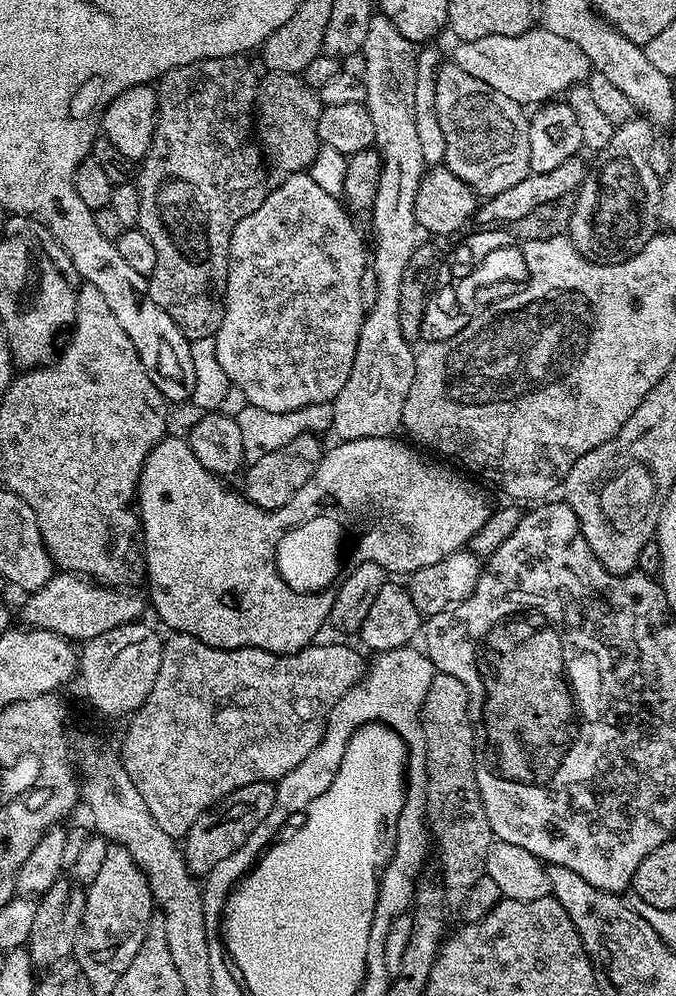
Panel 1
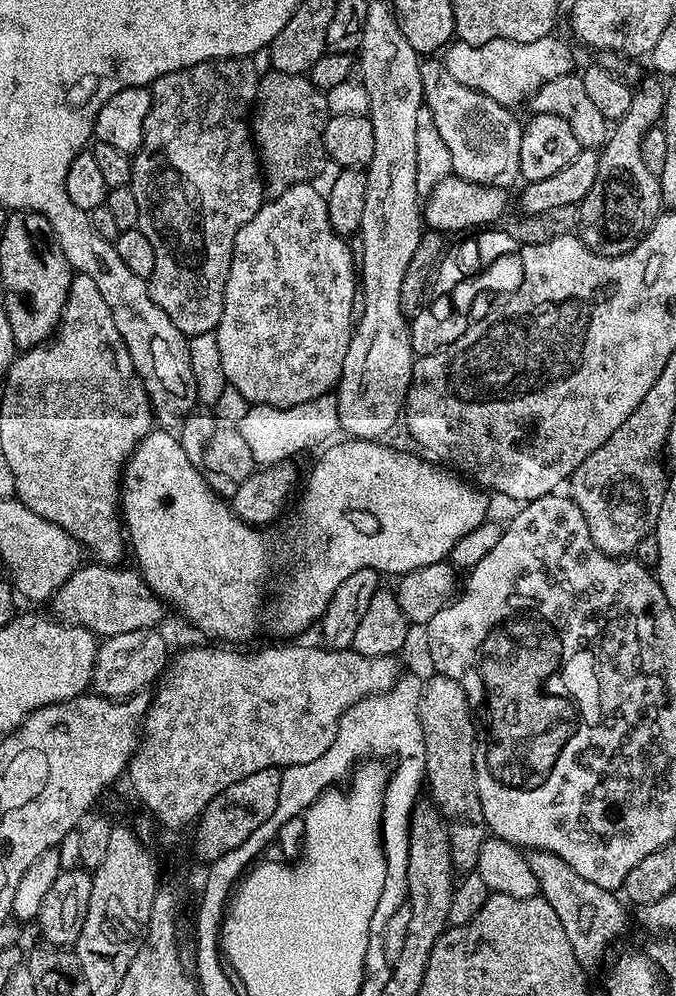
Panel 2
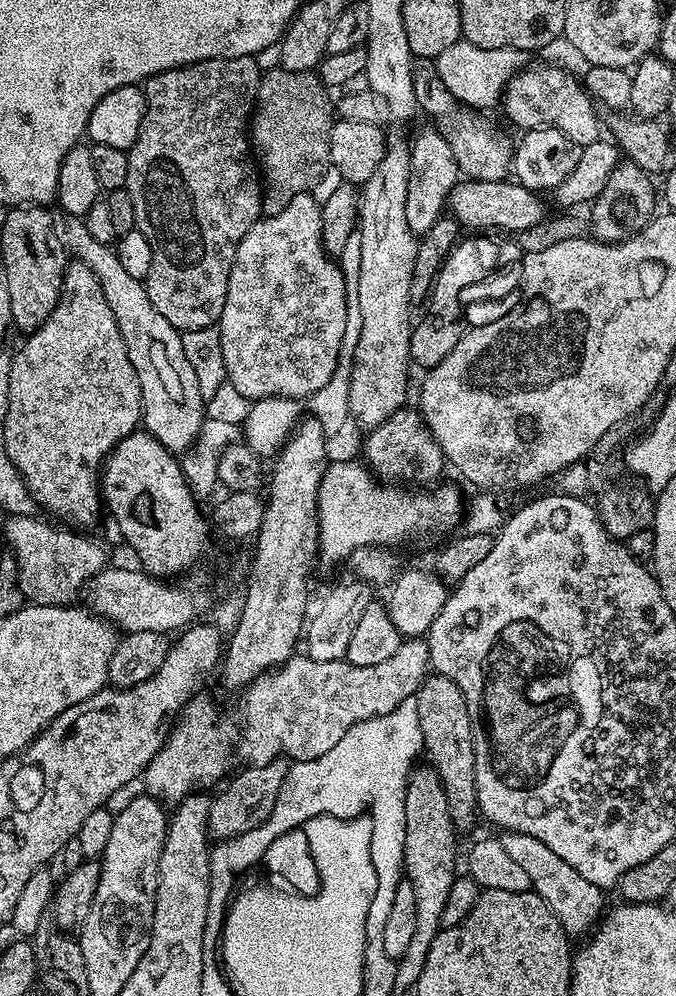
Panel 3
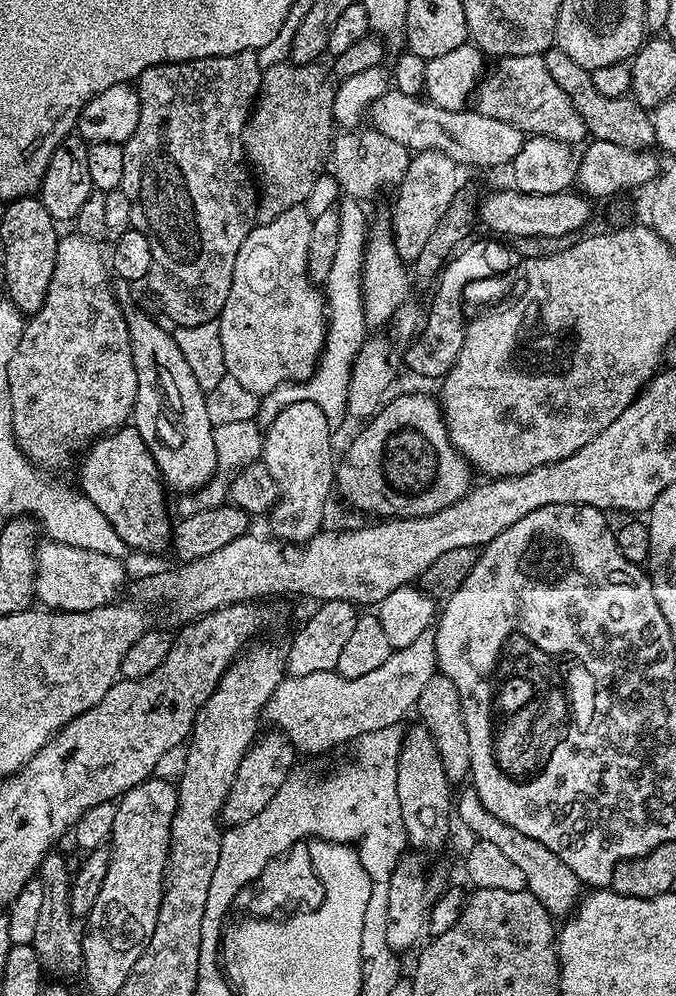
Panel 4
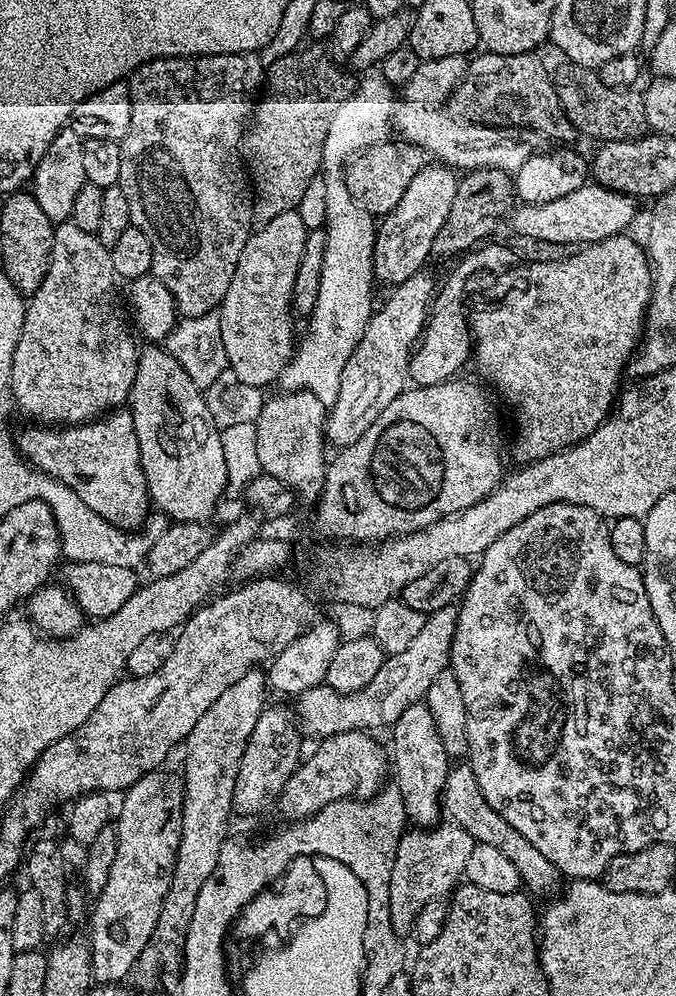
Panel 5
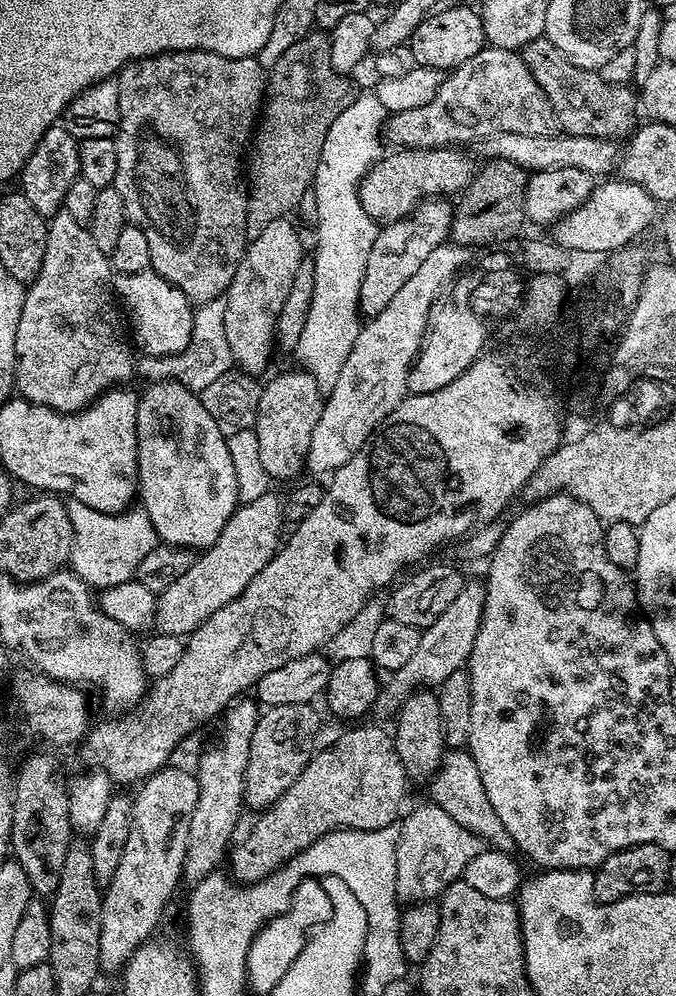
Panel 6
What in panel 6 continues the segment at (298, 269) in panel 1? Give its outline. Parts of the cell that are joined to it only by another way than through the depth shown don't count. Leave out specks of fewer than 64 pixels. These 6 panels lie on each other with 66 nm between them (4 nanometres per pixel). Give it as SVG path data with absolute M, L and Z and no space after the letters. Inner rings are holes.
M285 218L270 222L262 234L249 239L238 270L234 270L234 278L222 297L226 302L226 342L230 342L235 367L255 378L268 368L268 359L276 344L276 323L286 294L290 294L298 266L306 259L304 244L290 221Z

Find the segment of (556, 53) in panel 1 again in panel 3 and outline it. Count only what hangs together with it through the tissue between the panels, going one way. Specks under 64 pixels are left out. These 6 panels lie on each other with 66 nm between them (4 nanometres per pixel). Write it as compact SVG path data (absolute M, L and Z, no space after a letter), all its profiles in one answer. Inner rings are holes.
M462 38L457 44L450 46L450 50L442 50L442 54L436 57L435 62L436 76L446 86L446 90L450 90L450 94L455 100L468 105L469 108L488 110L484 108L492 108L495 104L497 107L501 103L504 88L510 82L510 78L525 67L526 54L517 48L483 48L482 46L474 46L469 40Z

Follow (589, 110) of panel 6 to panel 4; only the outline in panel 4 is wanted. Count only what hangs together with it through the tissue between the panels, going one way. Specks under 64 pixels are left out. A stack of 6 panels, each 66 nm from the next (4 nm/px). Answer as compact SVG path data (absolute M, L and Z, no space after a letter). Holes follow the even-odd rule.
M551 47L543 53L546 62L546 70L550 70L550 76L566 90L566 94L588 126L589 137L614 142L614 146L626 146L626 150L643 152L651 149L655 145L654 122L652 121L649 109L643 108L637 100L628 96L618 98L606 98L594 86L592 73L589 69L578 66L574 58L570 58L558 47Z

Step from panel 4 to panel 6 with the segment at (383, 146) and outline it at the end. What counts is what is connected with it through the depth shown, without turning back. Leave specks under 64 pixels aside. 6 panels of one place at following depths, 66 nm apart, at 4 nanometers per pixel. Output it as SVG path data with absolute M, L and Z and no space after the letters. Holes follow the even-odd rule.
M452 146L410 148L396 150L393 151L393 156L385 155L377 159L360 183L362 210L366 210L366 214L370 214L370 218L375 220L377 225L383 226L403 220L429 194L439 194L444 198L455 197L467 188L478 171L478 164L462 152L465 151Z

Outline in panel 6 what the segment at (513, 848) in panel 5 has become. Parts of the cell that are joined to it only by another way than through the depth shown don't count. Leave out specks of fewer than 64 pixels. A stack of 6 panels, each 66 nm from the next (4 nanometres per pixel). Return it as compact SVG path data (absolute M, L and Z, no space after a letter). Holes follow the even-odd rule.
M464 748L445 751L444 759L441 760L439 768L432 776L430 787L432 787L431 803L438 805L442 810L446 810L446 814L450 814L450 818L454 818L454 822L458 822L460 826L466 826L468 830L478 834L481 840L487 842L493 849L506 853L513 851L514 845L510 834L506 830L506 826L502 826L502 818L498 818L498 810L494 810L494 806L490 806L486 786L482 786L482 778L478 774L478 762L474 762L471 752Z

